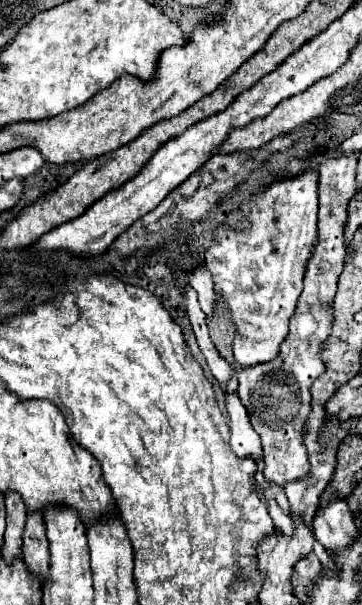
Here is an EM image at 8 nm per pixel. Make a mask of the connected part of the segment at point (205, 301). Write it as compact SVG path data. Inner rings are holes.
M198 264L198 266L190 268L190 286L198 292L200 308L202 308L206 314L212 314L218 296L214 296L212 276L210 276L210 272L204 268L204 264Z

